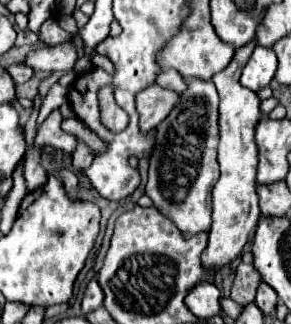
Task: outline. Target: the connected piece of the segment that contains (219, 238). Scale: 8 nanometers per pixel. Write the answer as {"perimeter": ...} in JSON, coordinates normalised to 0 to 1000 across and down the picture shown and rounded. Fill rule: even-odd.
{"perimeter":[[[876,123],[856,142],[835,142],[808,160],[801,191],[759,216],[732,241],[746,284],[753,284],[753,512],[759,512],[759,549],[732,580],[732,691],[718,710],[711,765],[691,784],[691,809],[704,833],[753,840],[759,827],[787,821],[801,802],[814,802],[856,747],[856,728],[876,716],[883,679],[890,679],[890,636],[883,636],[883,438],[876,438],[876,389],[897,364],[897,309],[876,284],[835,272],[821,259],[828,216],[842,210],[842,191],[856,185],[856,167],[876,148]]]}

